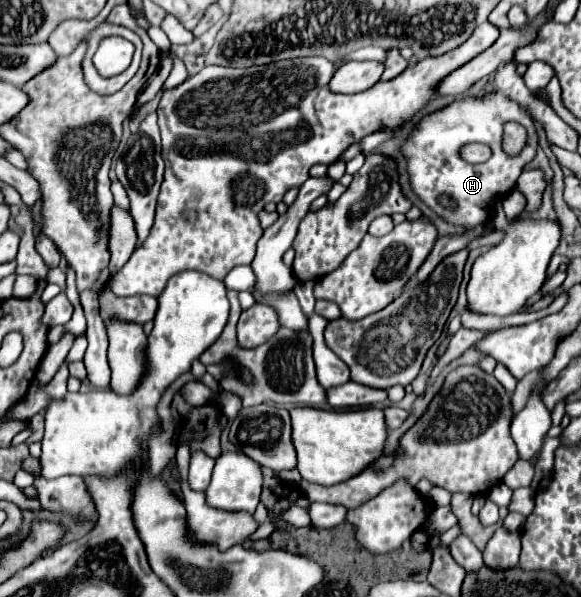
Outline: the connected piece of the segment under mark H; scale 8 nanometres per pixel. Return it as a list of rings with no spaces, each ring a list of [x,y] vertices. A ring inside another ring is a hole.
[[[491,91],[483,97],[471,97],[457,99],[449,103],[447,107],[423,115],[413,129],[409,131],[409,137],[401,145],[401,153],[407,161],[407,173],[413,193],[441,219],[445,219],[451,225],[461,225],[463,229],[477,227],[481,223],[489,223],[493,219],[491,203],[505,197],[507,191],[511,191],[517,183],[517,177],[521,175],[523,167],[535,157],[537,151],[537,129],[533,125],[533,119],[523,113],[519,103],[513,99],[507,99],[501,91]],[[505,121],[517,121],[527,129],[529,141],[521,155],[507,157],[501,149],[503,139],[503,123]],[[467,143],[485,143],[491,147],[493,157],[485,163],[471,165],[459,157],[459,151]],[[441,193],[451,195],[457,201],[455,211],[447,211],[437,203],[437,197]]]

